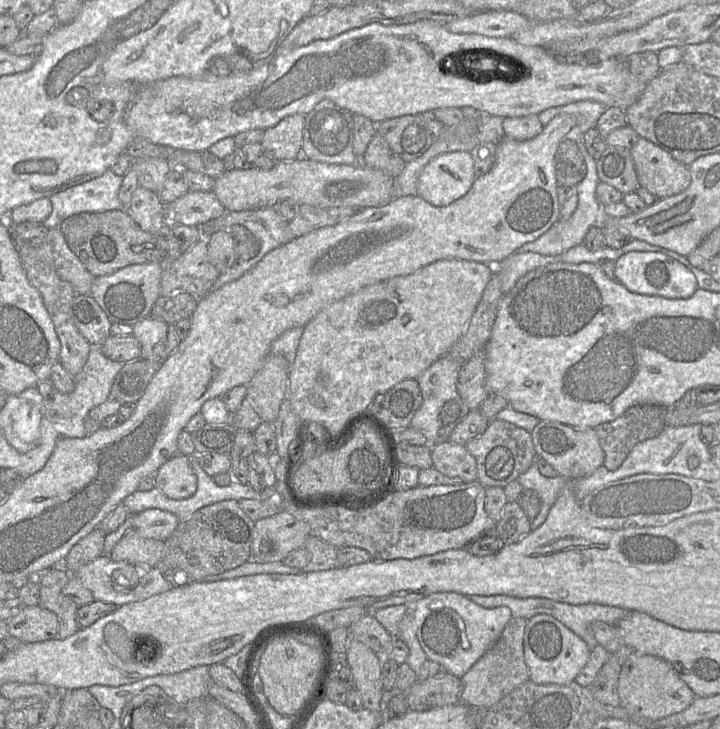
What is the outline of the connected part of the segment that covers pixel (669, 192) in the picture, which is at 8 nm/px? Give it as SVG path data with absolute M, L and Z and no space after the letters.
M645 138L630 149L640 187L646 188L658 199L668 198L685 191L691 184L689 168L676 161L669 153Z

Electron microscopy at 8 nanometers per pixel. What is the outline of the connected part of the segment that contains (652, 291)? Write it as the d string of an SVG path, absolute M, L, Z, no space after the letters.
M632 251L621 256L615 263L615 281L633 293L668 299L687 299L698 289L692 272L677 260L659 252Z

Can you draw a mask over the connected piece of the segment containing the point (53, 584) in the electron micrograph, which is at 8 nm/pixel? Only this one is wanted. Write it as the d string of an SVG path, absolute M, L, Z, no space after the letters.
M54 567L36 576L40 587L39 605L55 613L59 621L55 639L65 639L80 629L77 623L79 606L63 594L70 577L63 567Z

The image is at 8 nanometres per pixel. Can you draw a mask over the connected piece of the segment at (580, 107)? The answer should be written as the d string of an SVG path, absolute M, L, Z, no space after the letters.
M581 100L561 106L548 108L538 114L540 122L546 126L555 116L559 114L570 114L575 117L576 125L572 136L582 136L586 131L595 128L599 117L606 110L603 104Z

